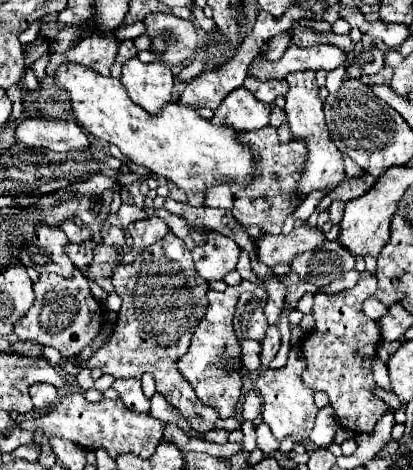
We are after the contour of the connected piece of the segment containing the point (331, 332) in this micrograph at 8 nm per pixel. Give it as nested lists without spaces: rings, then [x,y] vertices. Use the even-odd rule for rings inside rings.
[[[360,272],[360,278],[352,288],[336,294],[316,294],[312,308],[316,326],[306,332],[300,344],[306,360],[306,370],[302,372],[304,384],[314,392],[326,392],[340,424],[356,434],[372,434],[376,422],[388,410],[388,406],[372,394],[376,382],[370,366],[380,344],[380,328],[362,312],[362,302],[374,296],[376,282],[376,276]]]

